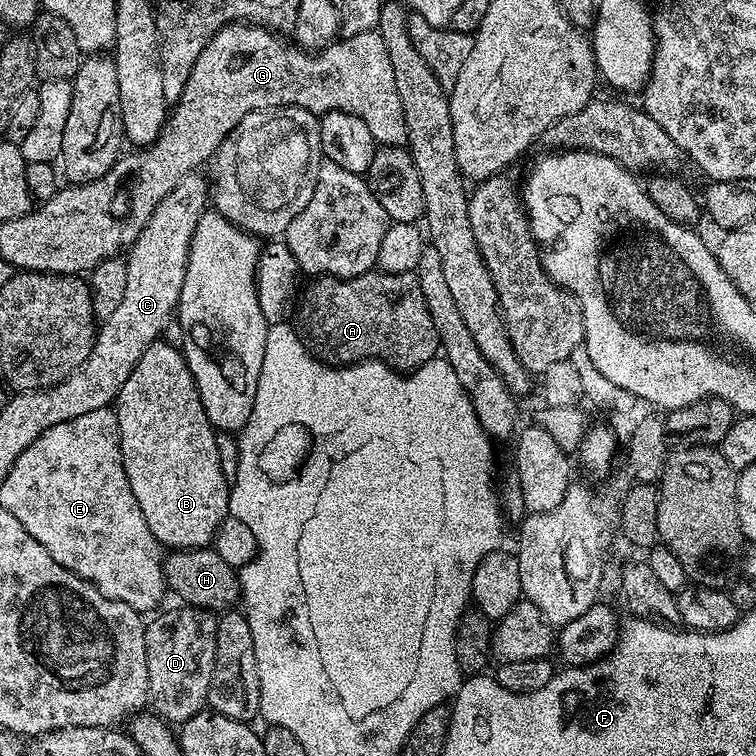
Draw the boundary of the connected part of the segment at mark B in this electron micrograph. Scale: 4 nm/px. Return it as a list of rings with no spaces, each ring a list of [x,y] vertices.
[[[151,344],[138,358],[138,366],[130,370],[126,386],[116,395],[114,411],[118,418],[118,434],[122,450],[122,466],[126,466],[126,478],[138,506],[142,506],[142,518],[150,526],[150,534],[168,550],[207,548],[215,541],[216,532],[229,515],[228,489],[219,461],[218,435],[206,418],[206,410],[200,401],[198,386],[184,360],[183,351],[172,344]]]

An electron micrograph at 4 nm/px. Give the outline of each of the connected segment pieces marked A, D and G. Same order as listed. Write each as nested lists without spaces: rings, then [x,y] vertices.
[[[373,270],[349,280],[337,276],[318,276],[311,283],[299,297],[294,312],[294,327],[300,334],[301,342],[320,363],[347,366],[379,360],[397,372],[411,374],[426,362],[437,359],[441,351],[440,336],[436,332],[434,318],[430,318],[430,310],[426,310],[426,298],[422,298],[422,286],[415,272]]]
[[[179,606],[169,612],[161,611],[161,616],[153,615],[147,621],[146,634],[146,670],[148,671],[148,695],[155,715],[172,726],[179,726],[194,718],[194,714],[208,708],[210,674],[214,674],[214,654],[216,653],[217,617],[206,608]]]
[[[237,22],[235,24],[227,24],[222,30],[218,30],[218,34],[214,34],[214,38],[210,38],[210,42],[202,50],[202,54],[198,54],[198,62],[194,62],[194,66],[190,70],[190,78],[186,82],[186,86],[182,90],[180,99],[171,105],[168,119],[164,122],[164,128],[160,132],[154,144],[148,145],[146,148],[132,150],[132,153],[121,155],[116,164],[103,174],[96,181],[88,184],[81,184],[75,189],[76,201],[73,204],[56,204],[55,199],[43,201],[42,206],[37,207],[34,212],[34,219],[31,221],[33,226],[38,229],[38,234],[44,240],[50,240],[52,243],[52,257],[44,256],[44,260],[40,260],[40,272],[51,272],[53,274],[88,274],[102,260],[109,260],[111,256],[120,256],[125,250],[131,248],[132,243],[138,238],[138,234],[142,234],[142,230],[146,226],[146,222],[150,222],[150,218],[154,214],[154,210],[158,210],[158,206],[168,194],[170,190],[174,190],[174,186],[178,186],[178,182],[182,182],[182,178],[193,175],[204,163],[211,161],[220,143],[227,138],[230,130],[234,130],[234,126],[238,126],[238,122],[242,122],[242,118],[246,118],[252,112],[271,113],[273,110],[281,108],[301,108],[302,110],[310,110],[317,114],[325,114],[332,111],[342,111],[346,114],[356,115],[358,118],[366,122],[366,127],[377,145],[395,144],[397,146],[407,145],[408,131],[406,130],[406,118],[402,112],[402,98],[398,98],[398,85],[394,82],[394,66],[390,62],[390,53],[386,50],[386,42],[382,42],[379,31],[373,30],[363,32],[362,34],[354,34],[353,36],[345,36],[337,39],[331,44],[327,44],[325,48],[321,48],[319,52],[306,52],[303,48],[295,43],[289,42],[287,39],[281,38],[277,33],[259,27],[255,24],[247,22]]]

